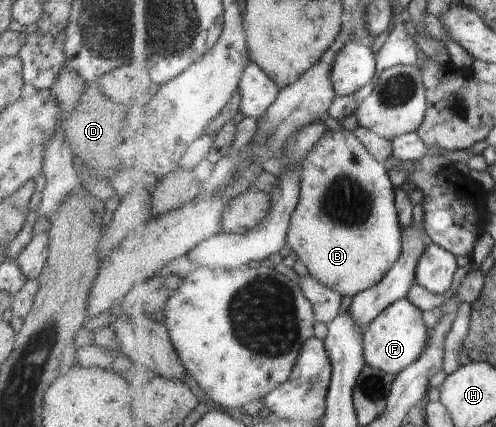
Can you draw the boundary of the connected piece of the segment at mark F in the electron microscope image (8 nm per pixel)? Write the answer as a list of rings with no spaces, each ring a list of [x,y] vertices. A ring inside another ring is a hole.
[[[403,299],[385,311],[365,332],[365,358],[367,364],[398,377],[411,368],[423,355],[430,342],[430,328],[424,322],[424,312]]]

